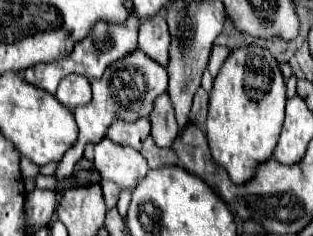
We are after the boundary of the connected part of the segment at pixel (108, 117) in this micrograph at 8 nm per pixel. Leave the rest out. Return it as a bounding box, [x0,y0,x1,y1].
[56,80,122,178]

